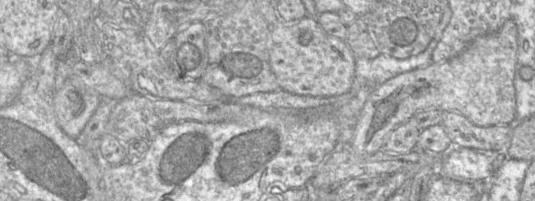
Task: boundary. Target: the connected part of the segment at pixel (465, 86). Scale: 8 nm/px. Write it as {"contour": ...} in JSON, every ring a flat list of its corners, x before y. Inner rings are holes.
{"contour":[[510,18,497,32,476,38,457,56,387,80,372,91,361,109,350,154,366,158,378,152,395,128,422,110,456,111,480,127,514,125,517,49,518,29]]}

